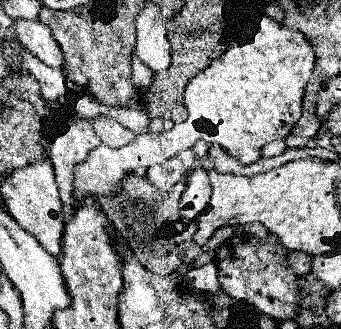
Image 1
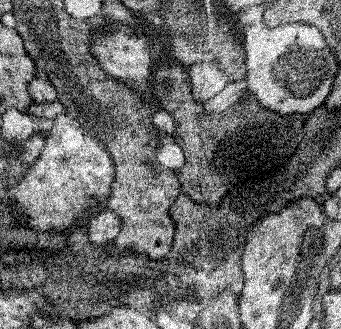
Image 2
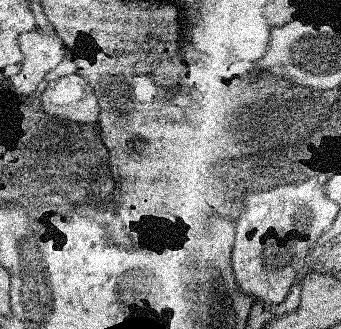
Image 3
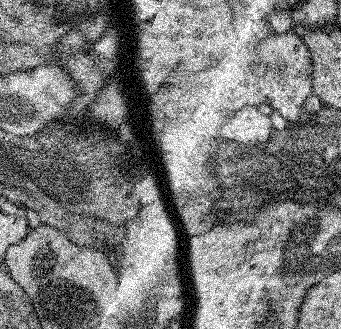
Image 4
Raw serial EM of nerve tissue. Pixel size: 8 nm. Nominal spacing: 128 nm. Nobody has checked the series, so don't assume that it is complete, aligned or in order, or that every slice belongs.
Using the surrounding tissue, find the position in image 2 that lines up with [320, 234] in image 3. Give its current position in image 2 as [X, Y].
[326, 250]

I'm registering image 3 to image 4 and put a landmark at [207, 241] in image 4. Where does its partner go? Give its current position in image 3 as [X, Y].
[119, 199]

